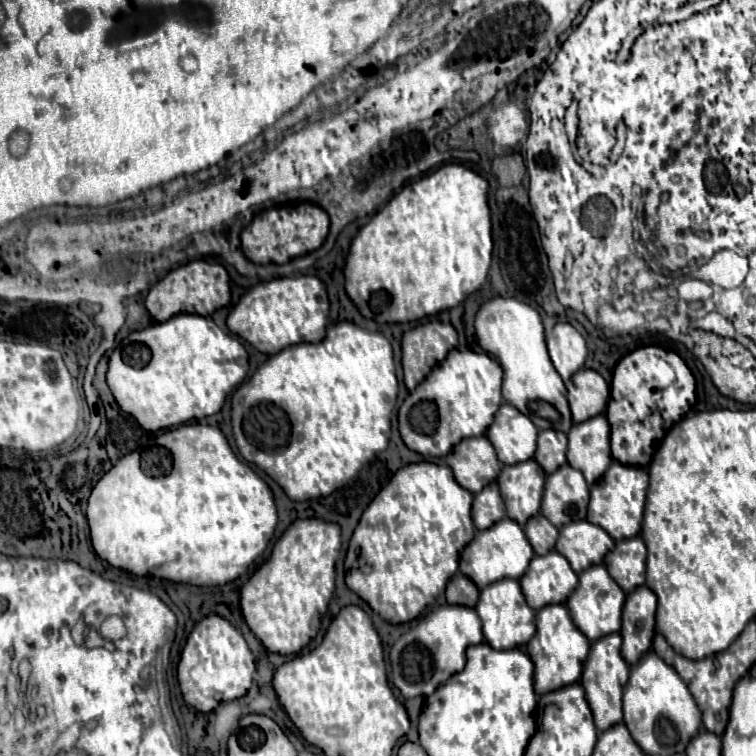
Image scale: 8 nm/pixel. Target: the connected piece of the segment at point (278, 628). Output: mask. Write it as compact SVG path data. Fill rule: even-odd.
M306 518L292 522L280 540L274 544L270 558L248 578L242 586L242 614L254 636L276 654L296 654L302 650L318 632L320 618L328 610L328 602L334 594L334 564L340 552L340 526L334 522Z

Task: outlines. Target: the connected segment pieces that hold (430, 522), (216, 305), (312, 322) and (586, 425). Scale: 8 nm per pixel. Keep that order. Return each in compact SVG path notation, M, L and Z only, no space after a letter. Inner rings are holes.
M418 462L400 468L392 476L392 480L378 492L378 496L368 504L360 518L360 524L354 530L352 544L360 548L360 554L348 554L348 588L364 598L368 606L388 622L402 624L418 618L420 612L430 606L438 594L444 592L448 580L458 572L460 550L474 536L470 508L472 494L454 480L448 466Z
M192 260L184 266L170 270L158 284L150 288L146 296L146 308L158 322L166 322L176 314L210 316L216 310L228 306L228 302L230 302L230 282L226 268L222 264L210 264L206 260Z
M316 276L274 278L256 284L250 292L246 292L230 312L226 324L232 334L244 338L256 350L264 354L274 354L298 342L322 340L326 330L328 306L330 304L328 304L326 288Z
M594 416L582 424L574 424L568 432L568 464L578 468L588 484L594 484L612 462L610 426L606 416Z

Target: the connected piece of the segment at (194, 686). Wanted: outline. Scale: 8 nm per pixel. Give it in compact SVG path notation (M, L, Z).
M206 616L190 632L186 646L180 654L178 682L184 700L200 712L212 712L222 700L242 698L254 676L254 656L242 634L222 616Z

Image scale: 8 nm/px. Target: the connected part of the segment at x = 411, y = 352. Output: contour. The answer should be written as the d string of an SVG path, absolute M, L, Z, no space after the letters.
M428 321L404 332L402 368L404 384L412 392L426 374L458 346L457 332L450 323Z

